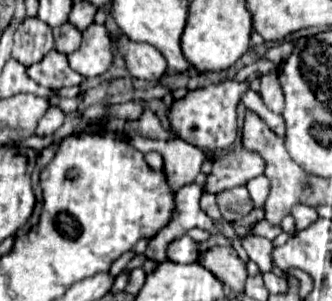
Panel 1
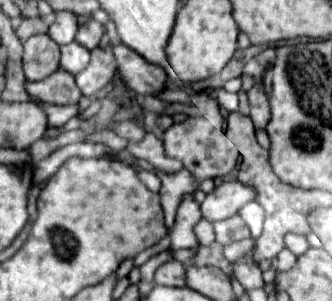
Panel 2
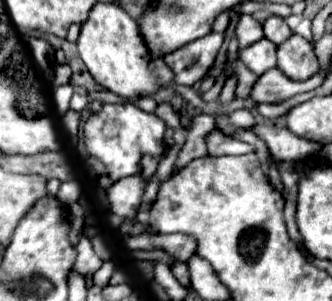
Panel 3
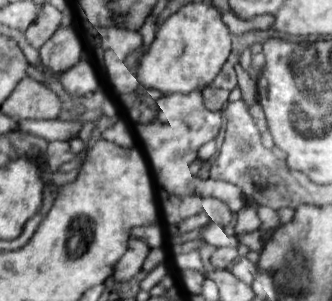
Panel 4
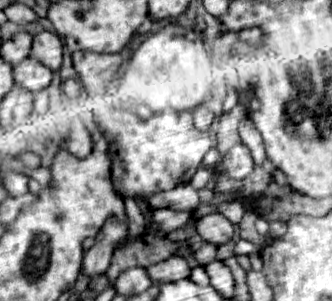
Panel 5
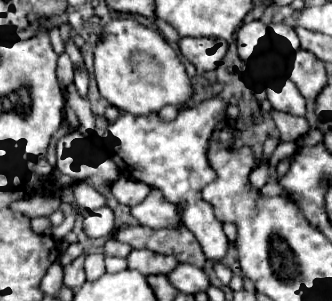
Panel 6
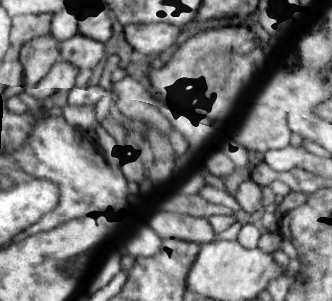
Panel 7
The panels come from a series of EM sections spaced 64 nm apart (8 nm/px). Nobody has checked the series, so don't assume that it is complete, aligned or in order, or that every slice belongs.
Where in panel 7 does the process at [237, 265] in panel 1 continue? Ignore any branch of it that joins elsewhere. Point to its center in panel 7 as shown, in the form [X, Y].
[197, 231]

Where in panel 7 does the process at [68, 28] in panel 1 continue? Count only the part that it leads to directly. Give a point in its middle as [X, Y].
[80, 51]

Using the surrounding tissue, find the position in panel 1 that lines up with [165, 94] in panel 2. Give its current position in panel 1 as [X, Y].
[161, 72]

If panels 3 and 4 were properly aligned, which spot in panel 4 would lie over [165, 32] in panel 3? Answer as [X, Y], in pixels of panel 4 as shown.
[144, 22]

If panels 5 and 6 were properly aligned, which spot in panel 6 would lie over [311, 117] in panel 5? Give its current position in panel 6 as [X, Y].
[2, 113]

